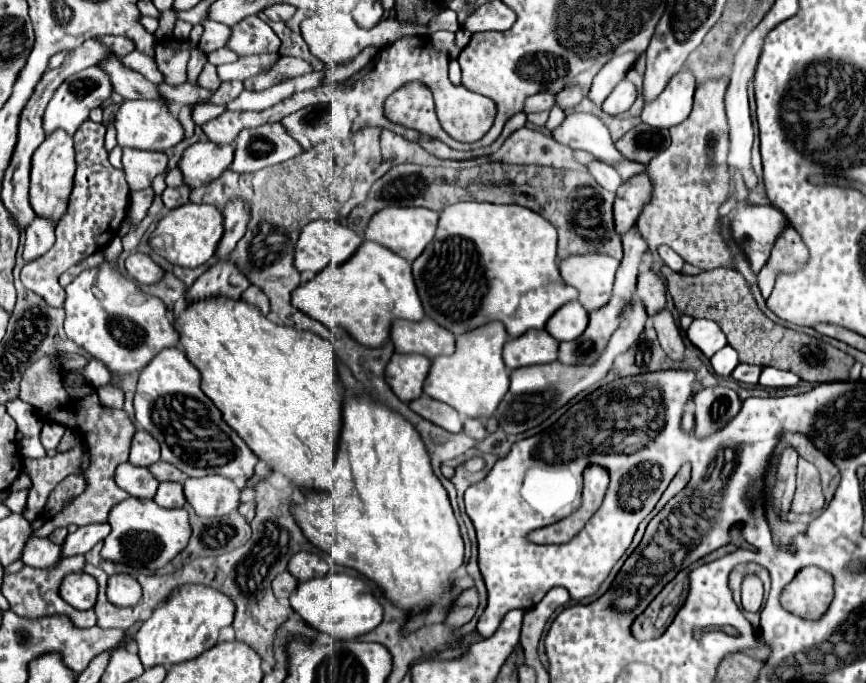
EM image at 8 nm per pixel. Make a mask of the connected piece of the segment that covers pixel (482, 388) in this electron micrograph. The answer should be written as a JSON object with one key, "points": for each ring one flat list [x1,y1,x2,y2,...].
{"points":[[491,321,467,335,459,335,455,353,433,361,431,375,427,377,427,387,423,387,423,391,433,399,451,405,463,419,489,419,509,389,509,371,501,357,505,341,507,331,499,321]]}

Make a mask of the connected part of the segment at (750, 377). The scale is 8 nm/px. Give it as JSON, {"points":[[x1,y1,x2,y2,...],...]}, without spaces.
{"points":[[737,365,735,367,735,371,731,373,731,377,735,379,735,381,739,381,739,383,745,383,745,385,757,385,757,379,759,379,759,375,761,375,761,369,763,367,759,367,759,365]]}

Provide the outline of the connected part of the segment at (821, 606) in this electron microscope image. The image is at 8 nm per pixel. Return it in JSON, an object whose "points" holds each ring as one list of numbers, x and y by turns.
{"points":[[819,567,801,569,781,595,783,607,797,615,803,615,805,619,817,619,817,615,827,611,831,599,833,579]]}

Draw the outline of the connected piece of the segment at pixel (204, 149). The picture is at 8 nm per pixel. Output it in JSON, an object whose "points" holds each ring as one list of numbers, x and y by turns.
{"points":[[195,143,185,149,179,159,179,171,183,173,183,183,191,187,193,181,199,185,207,185,219,179,233,161,233,145,217,145,217,143]]}

